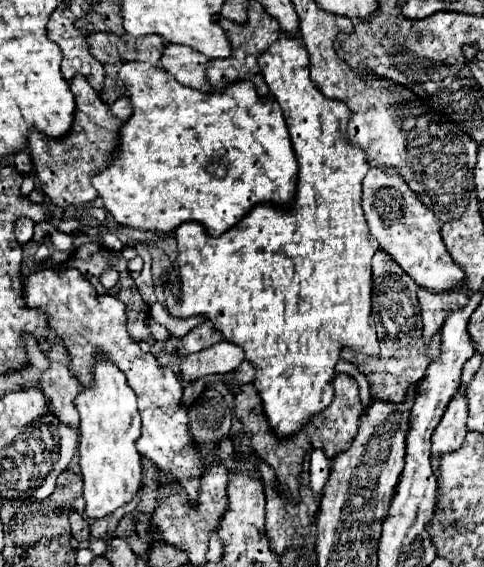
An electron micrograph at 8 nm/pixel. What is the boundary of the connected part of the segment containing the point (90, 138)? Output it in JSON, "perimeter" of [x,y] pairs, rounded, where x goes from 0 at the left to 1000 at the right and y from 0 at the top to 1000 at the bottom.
{"perimeter":[[[169,134],[145,141],[145,159],[157,176],[149,229],[128,243],[91,240],[79,229],[66,229],[58,240],[58,272],[83,314],[83,332],[116,363],[128,367],[145,360],[169,363],[198,349],[198,335],[186,328],[186,310],[190,303],[223,293],[227,268],[244,250],[244,226],[273,201],[273,187],[260,166],[252,166],[240,180],[219,183]]]}

